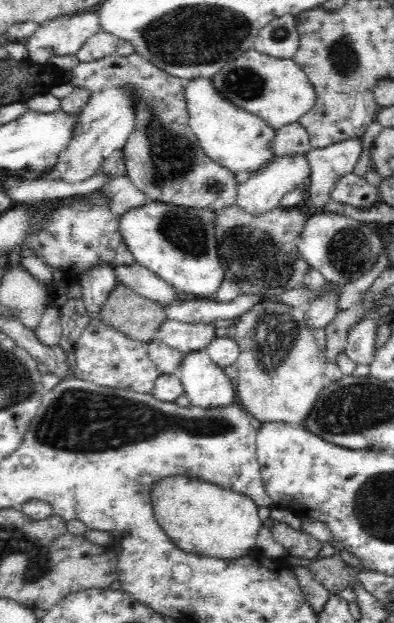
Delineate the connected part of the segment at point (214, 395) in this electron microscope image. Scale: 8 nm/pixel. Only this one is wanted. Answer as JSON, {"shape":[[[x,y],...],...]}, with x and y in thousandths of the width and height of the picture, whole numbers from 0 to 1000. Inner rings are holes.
{"shape":[[[523,560],[470,567],[454,594],[482,652],[548,655],[602,642],[596,615],[571,602],[566,591],[533,578]]]}

